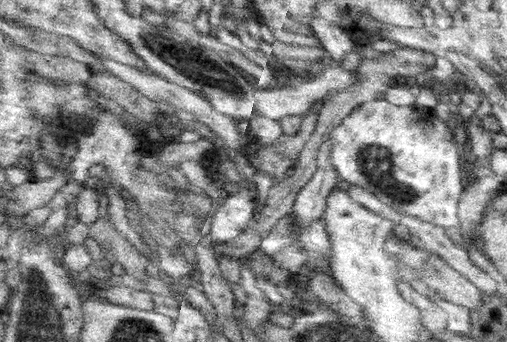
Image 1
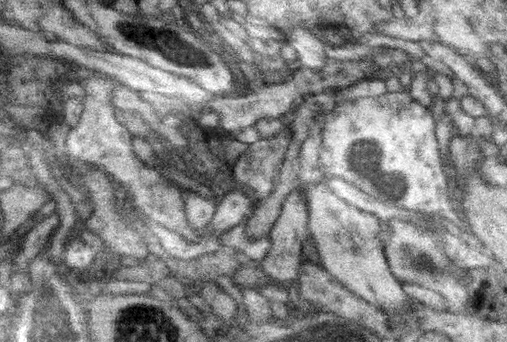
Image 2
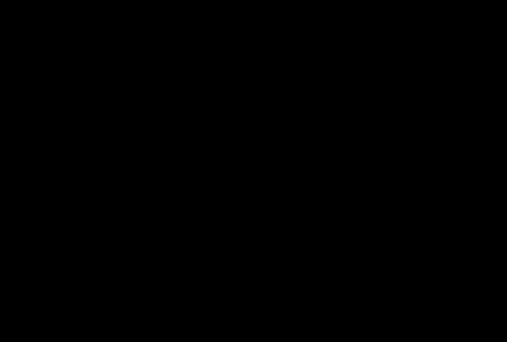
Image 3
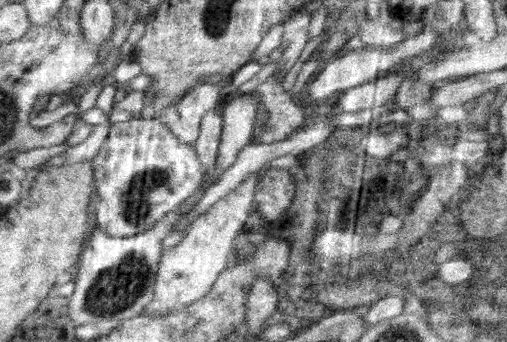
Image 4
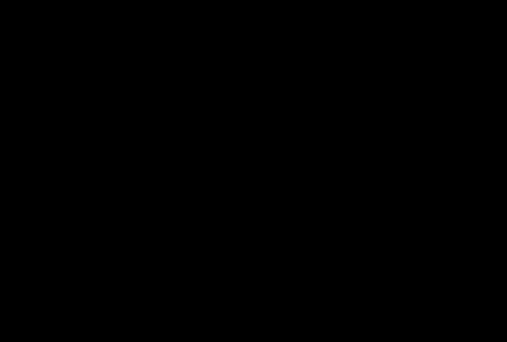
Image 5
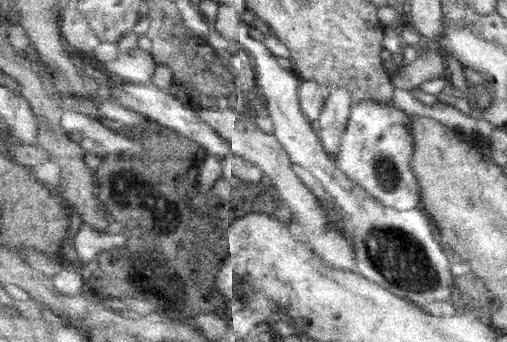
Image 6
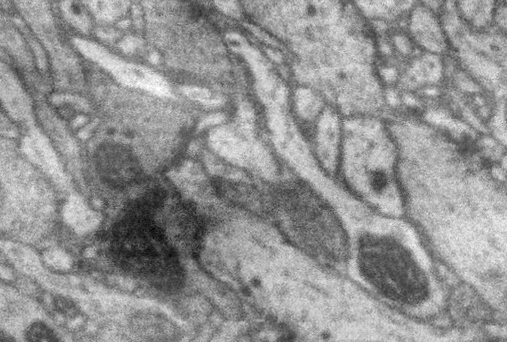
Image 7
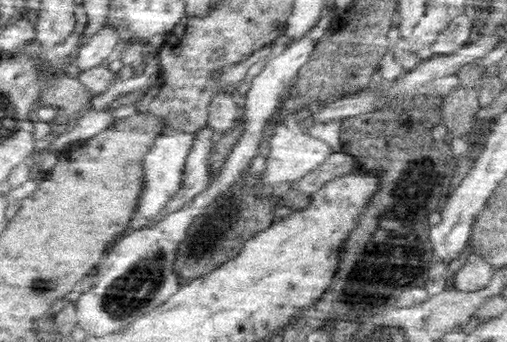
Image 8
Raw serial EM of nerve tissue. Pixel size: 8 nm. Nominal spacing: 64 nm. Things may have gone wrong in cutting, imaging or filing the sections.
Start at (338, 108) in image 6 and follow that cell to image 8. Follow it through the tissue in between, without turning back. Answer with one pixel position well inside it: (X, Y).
(195, 173)

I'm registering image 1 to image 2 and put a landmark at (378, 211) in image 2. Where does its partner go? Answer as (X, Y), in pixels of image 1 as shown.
(388, 218)

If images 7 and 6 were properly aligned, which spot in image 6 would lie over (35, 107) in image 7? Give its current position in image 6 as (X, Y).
(43, 133)

